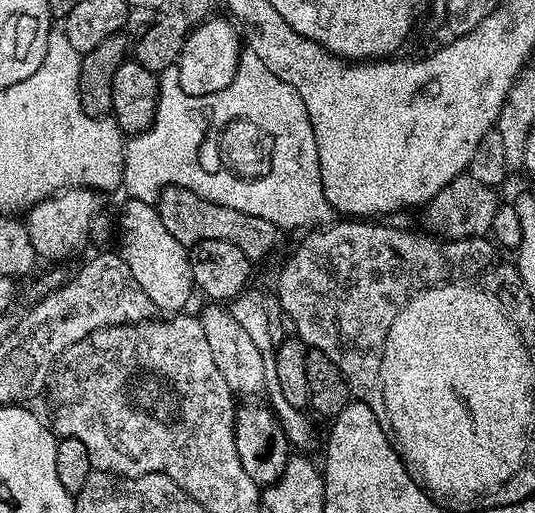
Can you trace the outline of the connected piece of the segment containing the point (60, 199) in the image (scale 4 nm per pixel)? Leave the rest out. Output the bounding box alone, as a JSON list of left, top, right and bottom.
[25,187,105,258]

